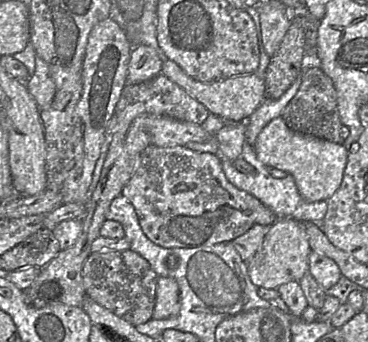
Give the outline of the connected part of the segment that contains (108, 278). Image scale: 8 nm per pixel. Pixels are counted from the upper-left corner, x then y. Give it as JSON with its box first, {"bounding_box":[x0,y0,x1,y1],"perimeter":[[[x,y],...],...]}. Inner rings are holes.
{"bounding_box":[82,249,158,326],"perimeter":[[[130,249],[91,253],[82,268],[86,295],[134,326],[152,319],[158,278],[149,262]]]}

